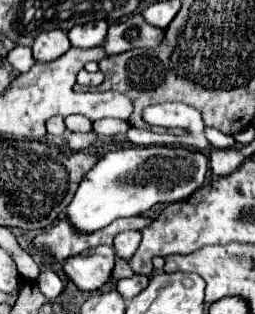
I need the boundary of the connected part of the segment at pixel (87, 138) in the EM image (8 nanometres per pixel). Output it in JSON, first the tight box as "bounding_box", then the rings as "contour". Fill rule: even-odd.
{"bounding_box":[66,130,98,150],"contour":[[[94,130],[84,132],[84,134],[70,134],[70,136],[66,138],[66,146],[68,146],[70,150],[86,150],[86,148],[90,148],[96,140],[98,140],[98,134],[96,134]]]}

